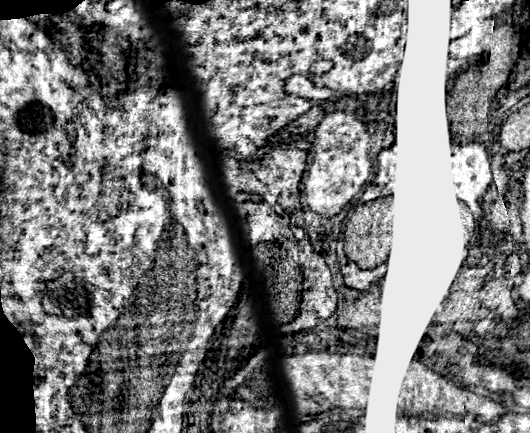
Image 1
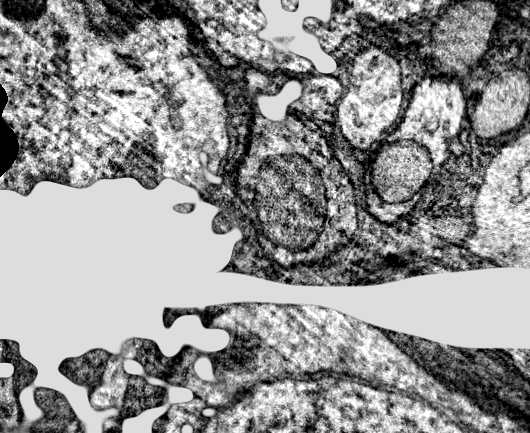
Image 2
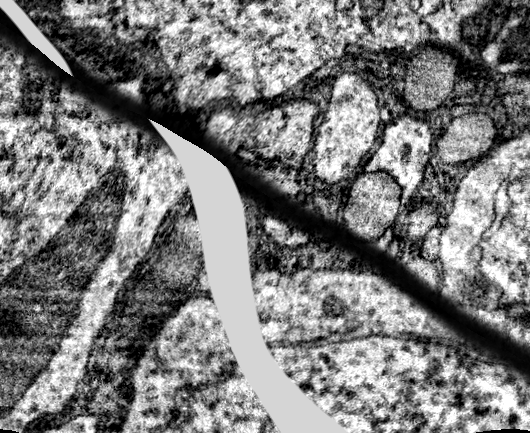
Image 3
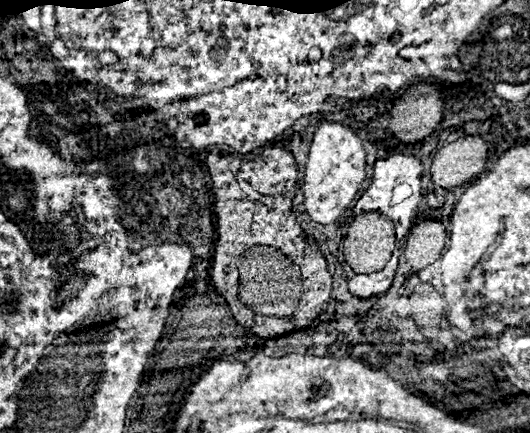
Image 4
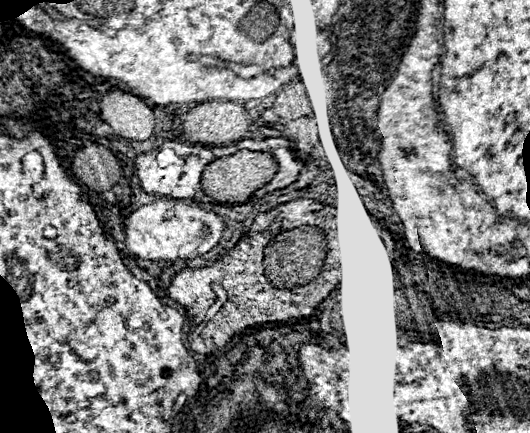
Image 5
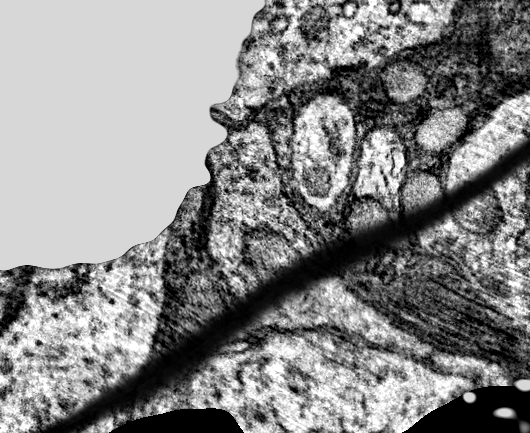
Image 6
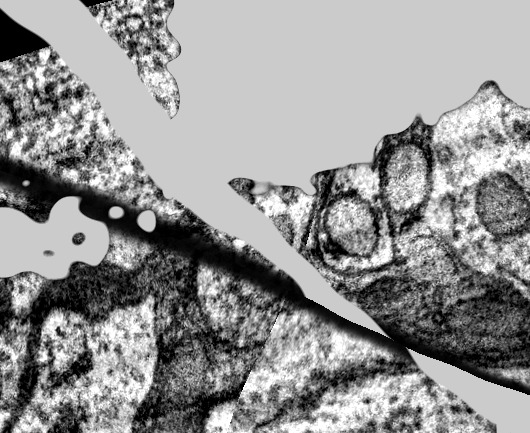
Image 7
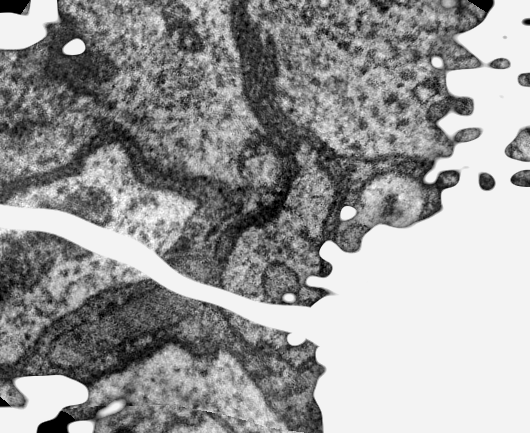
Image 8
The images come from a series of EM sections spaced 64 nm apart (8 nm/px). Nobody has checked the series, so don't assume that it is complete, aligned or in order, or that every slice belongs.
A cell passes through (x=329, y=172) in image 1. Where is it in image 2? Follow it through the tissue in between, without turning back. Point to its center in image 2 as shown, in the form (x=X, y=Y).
(x=373, y=103)

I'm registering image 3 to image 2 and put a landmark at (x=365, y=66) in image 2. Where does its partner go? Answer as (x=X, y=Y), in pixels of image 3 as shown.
(x=346, y=87)

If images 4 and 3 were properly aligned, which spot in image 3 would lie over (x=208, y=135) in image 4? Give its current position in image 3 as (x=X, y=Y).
(x=216, y=91)

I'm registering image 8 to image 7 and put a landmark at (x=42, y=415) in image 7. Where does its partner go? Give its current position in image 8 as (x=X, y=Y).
(x=48, y=197)

